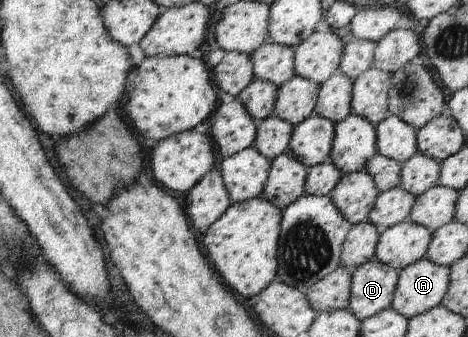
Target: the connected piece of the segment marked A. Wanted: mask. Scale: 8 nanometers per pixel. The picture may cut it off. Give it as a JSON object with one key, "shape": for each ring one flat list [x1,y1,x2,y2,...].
{"shape":[[421,258,399,271,392,307,407,319,425,313,441,303,448,290,449,280,450,266,440,266,427,258]]}

